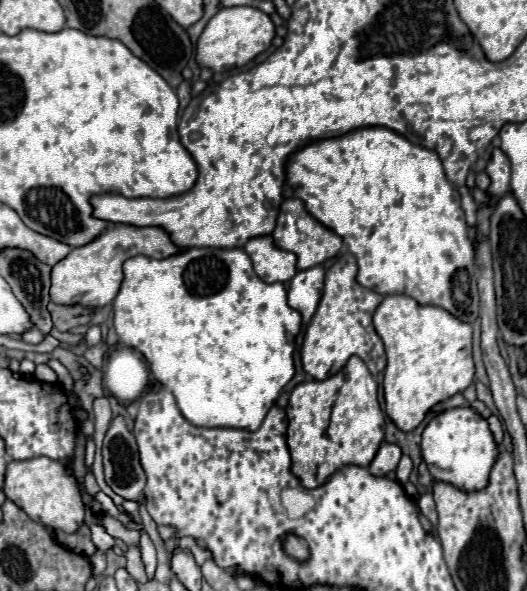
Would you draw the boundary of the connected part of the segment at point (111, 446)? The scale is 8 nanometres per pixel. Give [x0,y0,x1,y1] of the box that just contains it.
[102,416,146,500]

